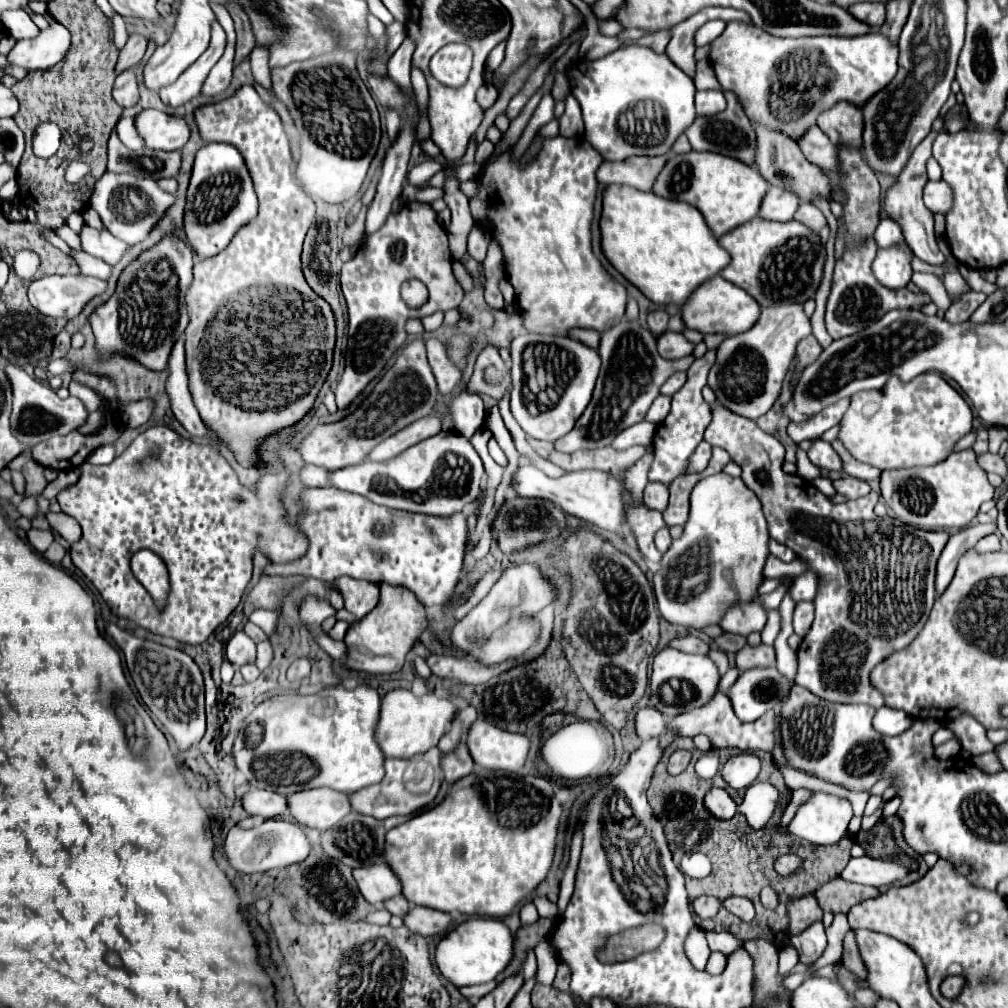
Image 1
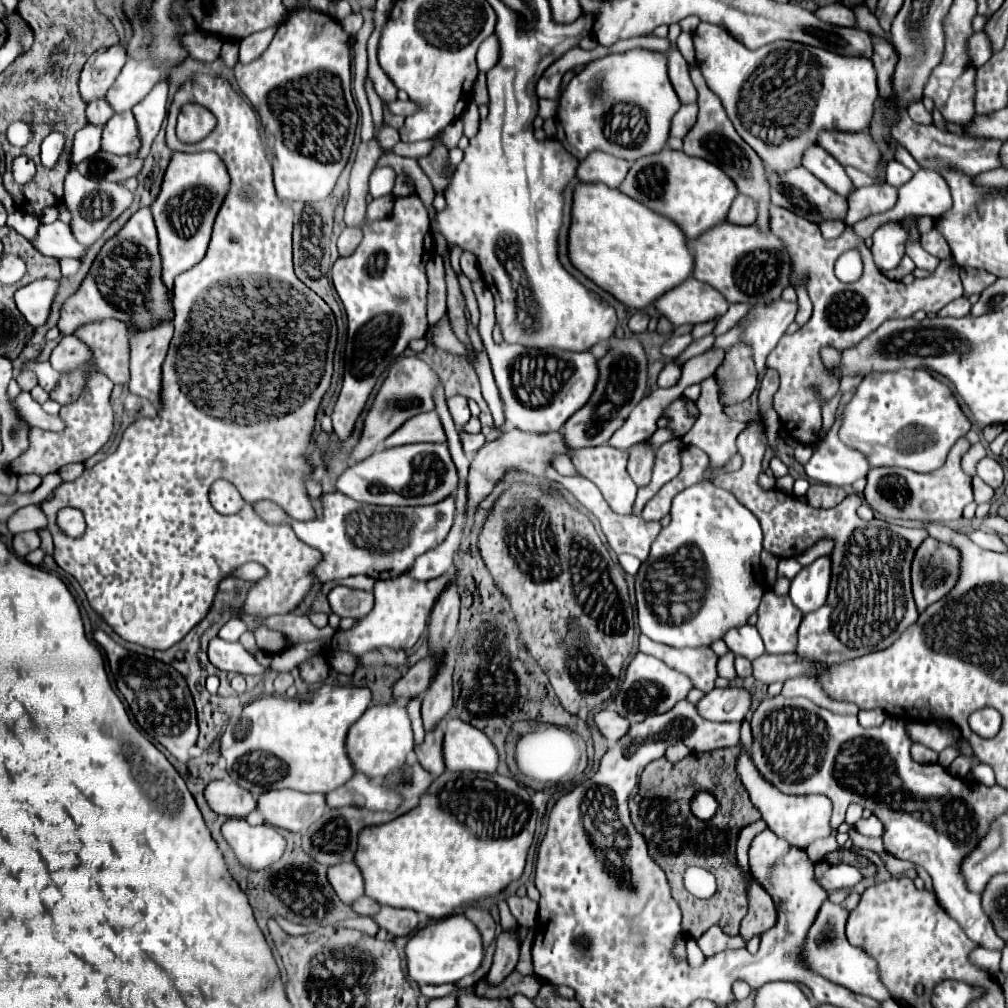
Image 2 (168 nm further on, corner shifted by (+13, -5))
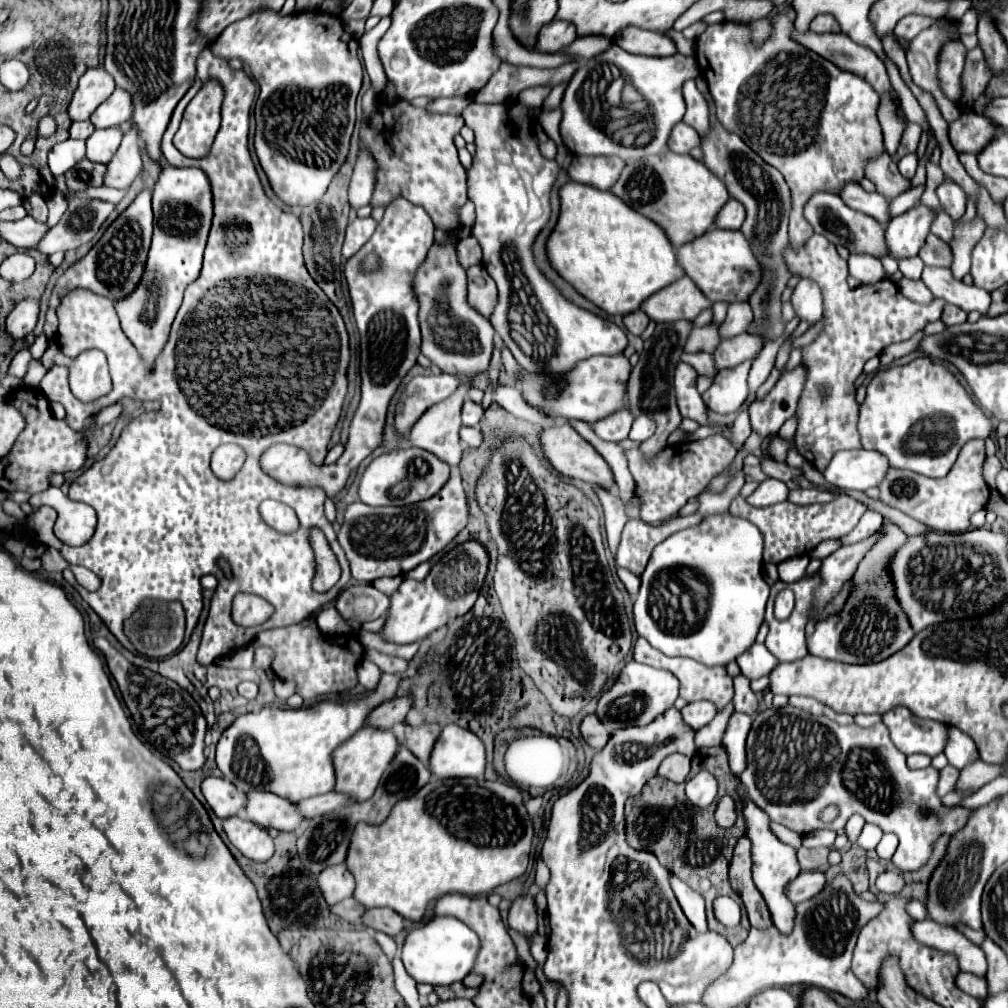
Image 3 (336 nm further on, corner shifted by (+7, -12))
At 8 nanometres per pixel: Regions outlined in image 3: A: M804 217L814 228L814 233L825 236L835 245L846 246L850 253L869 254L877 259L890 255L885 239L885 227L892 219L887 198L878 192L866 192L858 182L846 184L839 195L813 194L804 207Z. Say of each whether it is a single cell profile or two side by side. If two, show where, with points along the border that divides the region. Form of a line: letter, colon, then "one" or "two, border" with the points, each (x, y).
A: two, border (839, 194), (839, 197), (848, 206), (871, 215), (884, 227)

